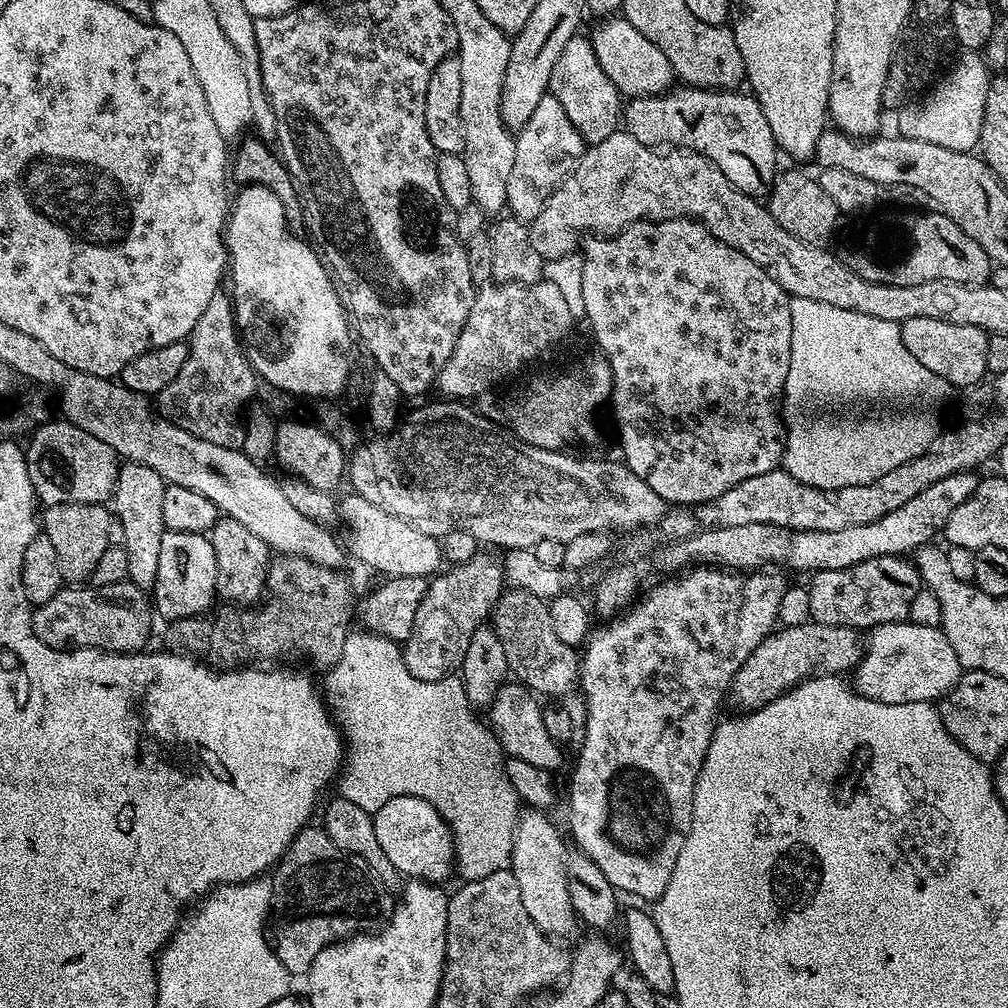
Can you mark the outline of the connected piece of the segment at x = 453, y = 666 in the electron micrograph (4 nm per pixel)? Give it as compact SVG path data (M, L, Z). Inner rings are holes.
M488 548L475 549L471 558L449 568L429 581L410 638L401 647L406 670L423 681L441 680L463 665L471 635L489 619L506 586L503 561Z

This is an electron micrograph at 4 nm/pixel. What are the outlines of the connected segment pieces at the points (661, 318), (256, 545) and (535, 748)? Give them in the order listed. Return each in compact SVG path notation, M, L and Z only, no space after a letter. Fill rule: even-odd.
M697 219L640 220L636 224L631 224L628 228L622 229L615 235L605 235L603 238L592 238L588 241L590 241L589 244L585 243L582 248L583 319L585 321L588 320L589 326L592 327L592 336L596 339L597 346L600 347L597 348L599 355L605 356L610 362L610 370L612 371L610 409L612 408L613 414L616 415L616 428L620 431L620 448L624 451L624 456L622 456L623 463L627 464L631 472L638 474L638 478L642 478L642 482L646 482L646 486L650 486L650 490L654 490L654 494L658 494L665 502L672 506L695 506L718 498L718 493L716 492L716 460L738 460L738 474L740 474L742 482L746 482L746 478L754 478L758 474L766 474L770 470L781 467L784 459L784 437L786 435L782 415L782 401L784 399L784 387L786 386L786 374L790 374L790 334L792 333L790 297L788 293L784 292L782 286L762 266L752 262L744 253L734 250L733 246L728 246L726 243L719 241L711 233L711 230Z
M221 515L211 530L210 539L214 546L214 562L218 566L217 597L232 606L255 606L261 603L268 586L270 549L260 533L250 530L234 518Z
M505 682L496 691L490 707L487 709L487 723L500 743L501 749L511 758L522 758L534 766L542 766L549 770L563 762L564 756L560 753L561 745L554 738L550 738L544 721L544 708L541 701L529 692L519 682Z

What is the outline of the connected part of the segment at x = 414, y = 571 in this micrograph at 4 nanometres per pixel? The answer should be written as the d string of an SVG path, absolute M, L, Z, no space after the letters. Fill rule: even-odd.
M355 492L341 499L340 512L343 523L348 526L346 548L360 562L384 573L387 577L431 577L441 571L444 564L440 540L432 535L423 534L422 530L403 522L394 514L387 513L374 502Z

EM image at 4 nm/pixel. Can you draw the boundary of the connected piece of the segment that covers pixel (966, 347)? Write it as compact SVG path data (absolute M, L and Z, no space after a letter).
M910 318L900 324L902 346L930 370L930 374L938 374L953 389L971 389L981 383L989 375L988 371L988 338L989 333L978 326L959 325L937 318Z

